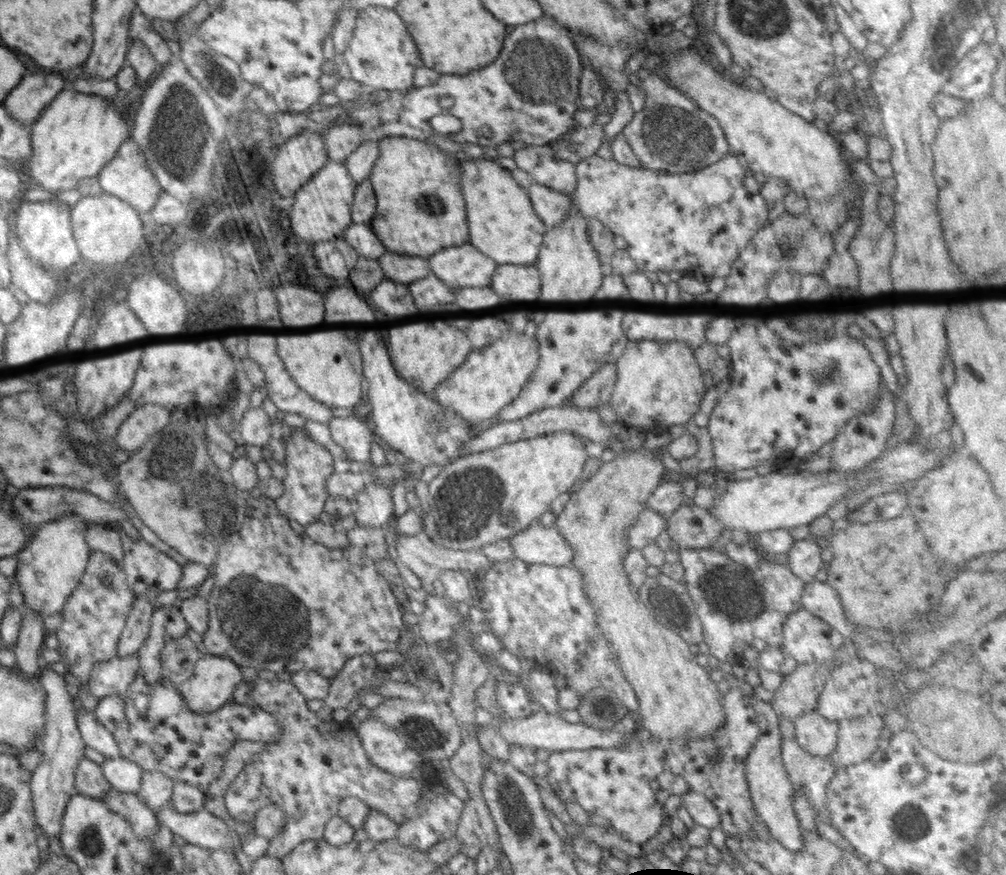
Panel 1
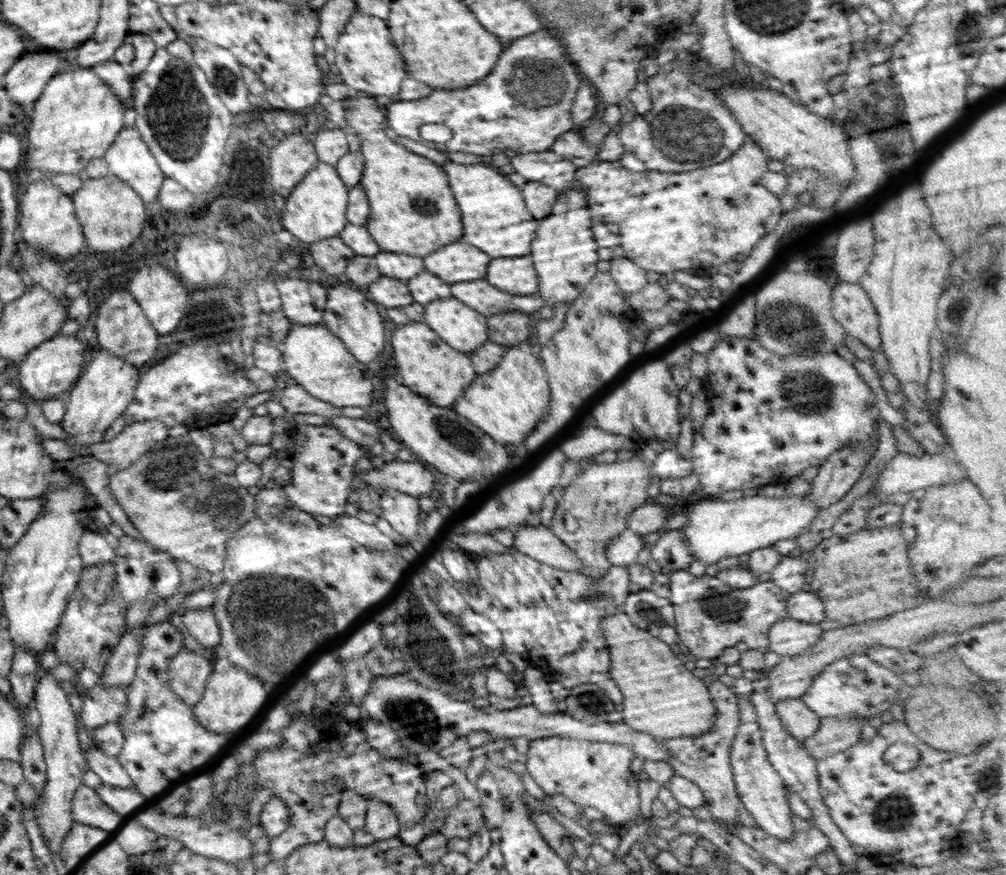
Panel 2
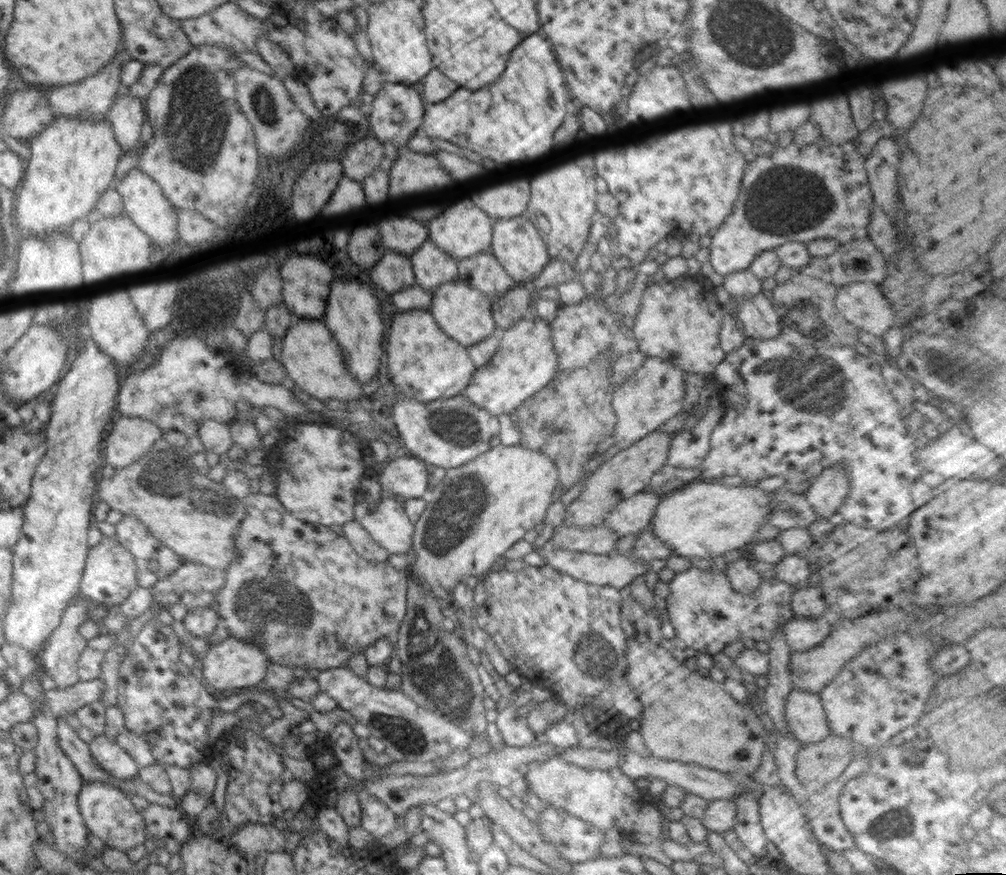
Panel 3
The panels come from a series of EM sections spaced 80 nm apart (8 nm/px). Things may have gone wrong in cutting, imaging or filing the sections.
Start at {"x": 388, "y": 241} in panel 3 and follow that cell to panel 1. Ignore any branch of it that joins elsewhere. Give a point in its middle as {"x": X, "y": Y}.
{"x": 406, "y": 270}

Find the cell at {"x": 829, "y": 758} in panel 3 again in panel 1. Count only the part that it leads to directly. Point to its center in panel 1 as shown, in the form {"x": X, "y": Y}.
{"x": 858, "y": 740}

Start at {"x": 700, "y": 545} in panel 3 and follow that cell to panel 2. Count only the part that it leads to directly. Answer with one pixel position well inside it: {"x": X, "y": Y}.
{"x": 717, "y": 530}

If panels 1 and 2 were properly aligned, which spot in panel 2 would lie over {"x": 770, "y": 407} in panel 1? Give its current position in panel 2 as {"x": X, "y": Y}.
{"x": 753, "y": 425}

